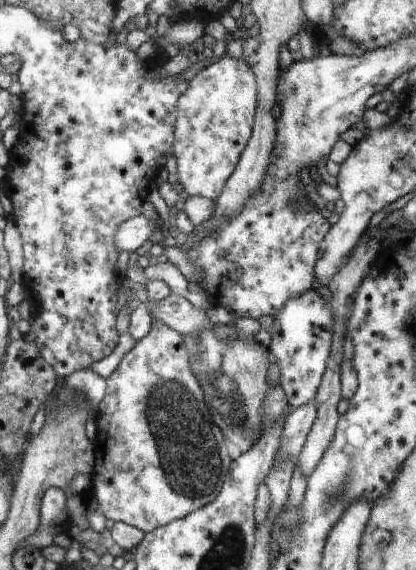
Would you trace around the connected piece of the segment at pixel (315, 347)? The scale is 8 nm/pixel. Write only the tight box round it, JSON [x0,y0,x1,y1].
[267,289,332,409]

